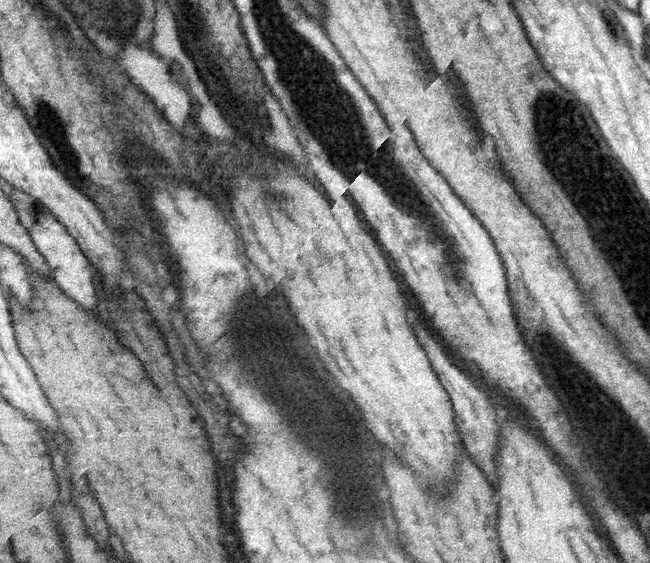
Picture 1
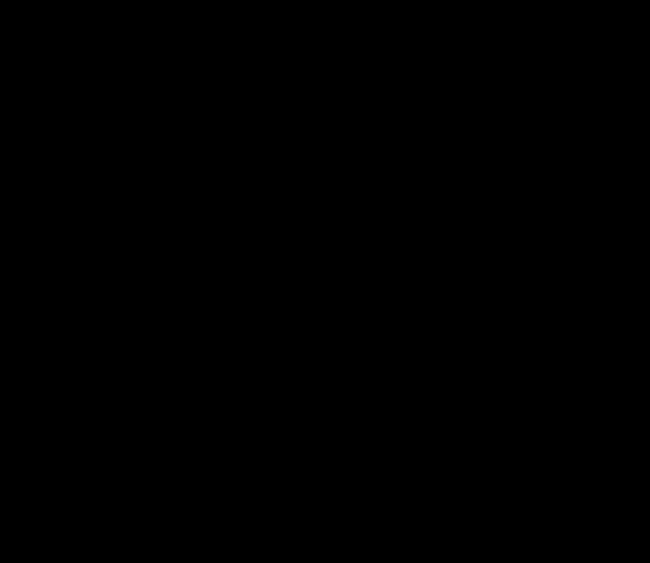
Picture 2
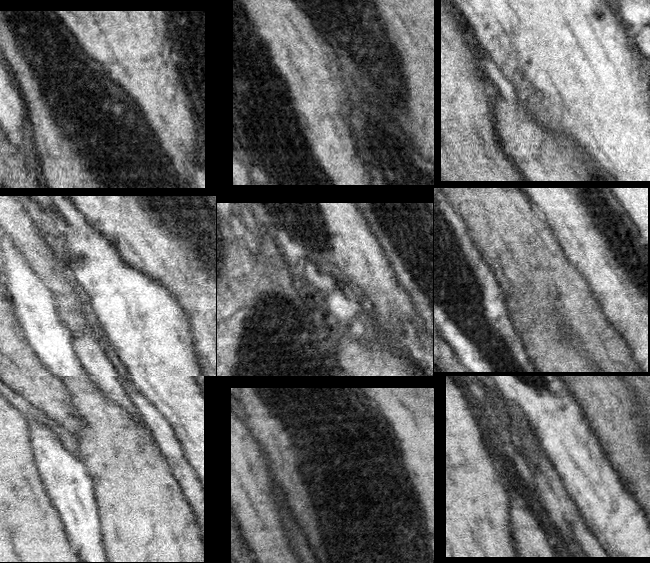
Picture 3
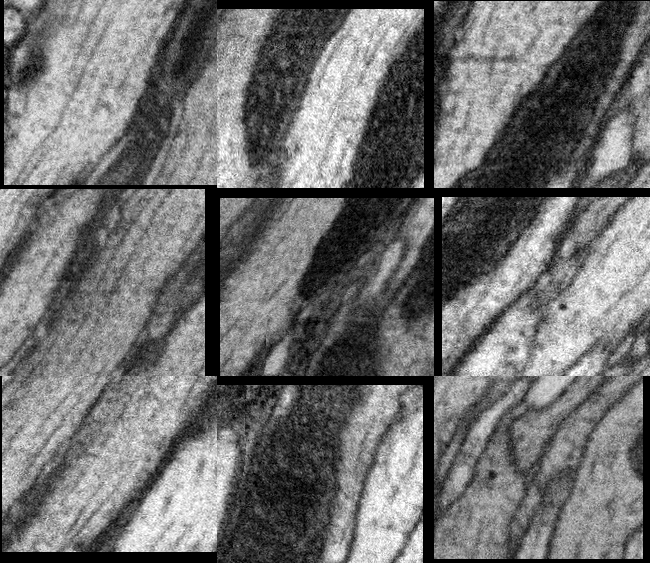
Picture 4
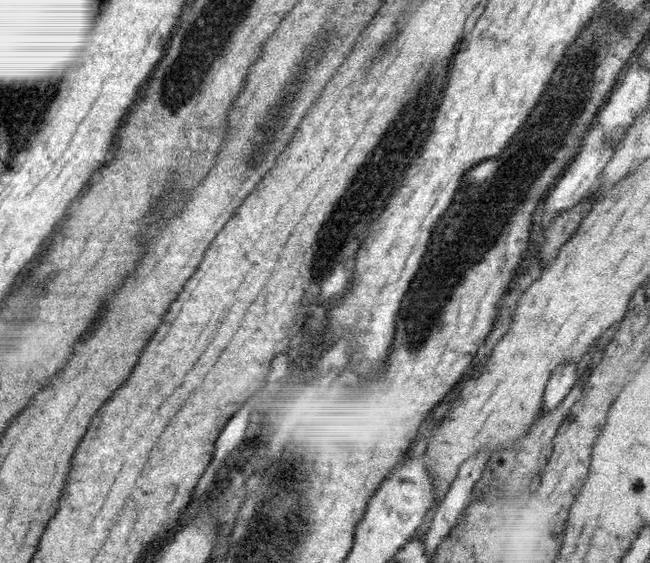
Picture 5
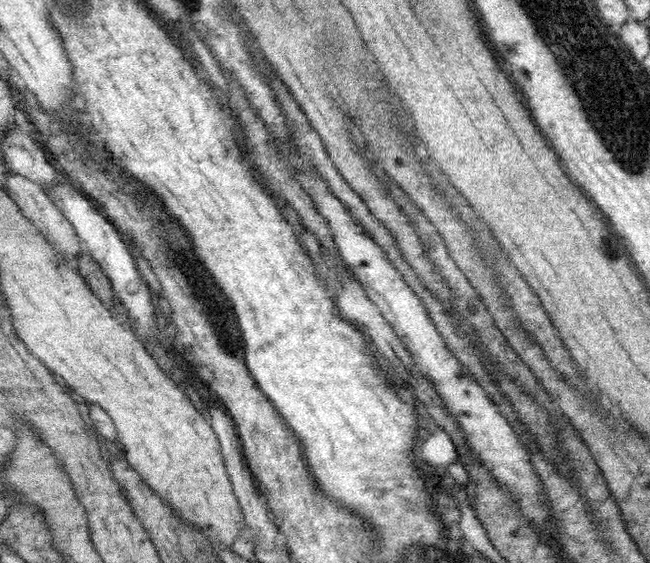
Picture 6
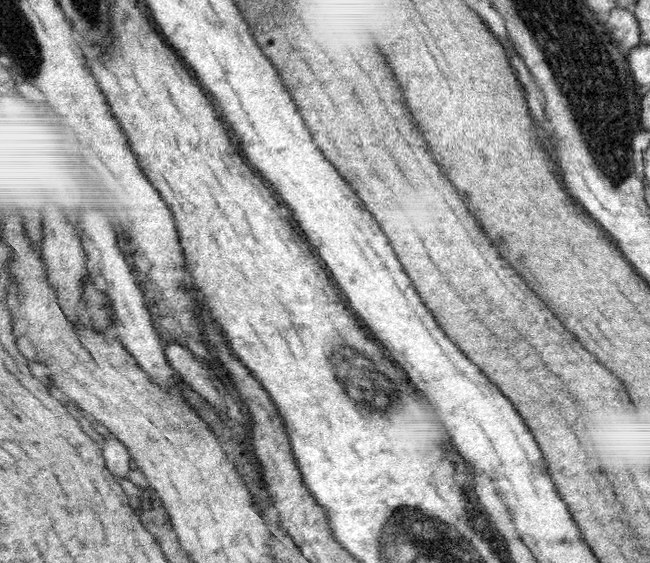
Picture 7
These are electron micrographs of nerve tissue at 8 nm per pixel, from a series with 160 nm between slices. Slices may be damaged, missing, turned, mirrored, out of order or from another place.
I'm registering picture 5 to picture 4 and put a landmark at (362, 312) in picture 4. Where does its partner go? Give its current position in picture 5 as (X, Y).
(371, 303)

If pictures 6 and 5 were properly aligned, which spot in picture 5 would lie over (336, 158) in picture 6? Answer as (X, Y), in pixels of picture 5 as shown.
(310, 164)

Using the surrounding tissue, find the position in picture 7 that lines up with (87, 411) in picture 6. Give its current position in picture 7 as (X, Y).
(86, 424)

